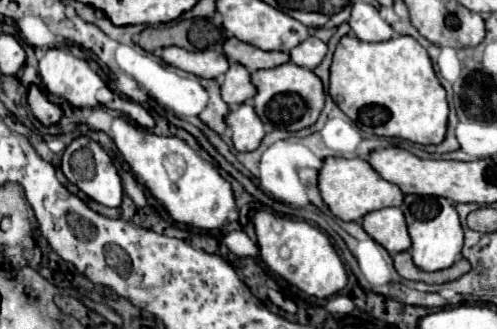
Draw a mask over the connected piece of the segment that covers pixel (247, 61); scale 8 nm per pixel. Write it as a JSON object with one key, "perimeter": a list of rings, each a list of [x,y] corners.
{"perimeter":[[[227,38],[223,44],[223,52],[227,54],[227,58],[231,62],[243,64],[249,72],[255,72],[261,68],[275,68],[275,66],[281,66],[285,62],[291,62],[287,52],[261,50],[261,48],[247,44],[247,42],[241,42],[237,38]]]}

